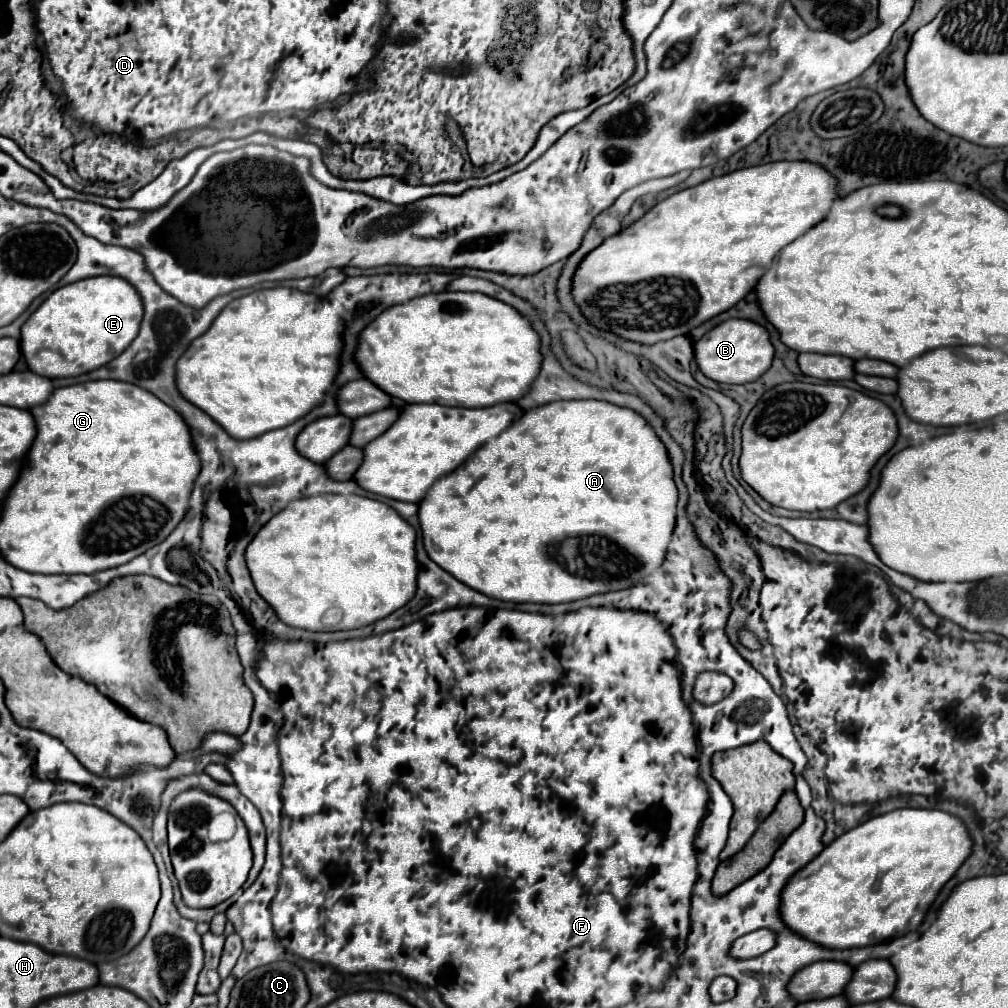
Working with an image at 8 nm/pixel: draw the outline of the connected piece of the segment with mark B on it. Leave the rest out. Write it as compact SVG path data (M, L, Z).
M727 320L695 342L695 362L699 370L707 378L723 384L745 384L761 378L763 372L769 370L773 354L775 350L767 330L751 320Z

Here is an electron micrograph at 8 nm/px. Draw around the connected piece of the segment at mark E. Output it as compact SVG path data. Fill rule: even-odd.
M117 276L77 280L51 292L21 326L21 354L31 372L45 378L87 374L117 358L137 336L143 304L135 288Z

